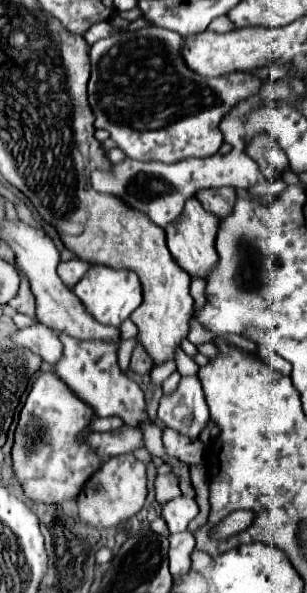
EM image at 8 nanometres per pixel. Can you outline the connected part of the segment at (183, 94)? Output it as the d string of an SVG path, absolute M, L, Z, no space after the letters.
M145 26L145 28L139 28L139 30L125 30L125 32L119 32L115 36L109 36L105 40L99 40L91 46L89 54L91 54L91 80L89 80L89 104L91 104L91 110L95 114L95 126L97 128L103 128L111 134L111 140L117 144L117 148L121 148L125 152L125 156L133 158L133 160L143 160L143 162L149 162L149 160L157 160L157 162L179 162L179 160L185 160L185 158L209 158L213 154L219 152L221 144L223 144L223 132L219 130L219 124L223 122L225 118L225 112L231 112L233 106L237 106L239 102L243 100L249 100L249 96L257 96L261 94L263 90L263 80L251 76L251 74L227 74L223 78L201 78L199 74L193 74L183 58L181 58L181 46L183 46L183 40L171 32L171 30L165 30L165 28L155 28L155 26Z

